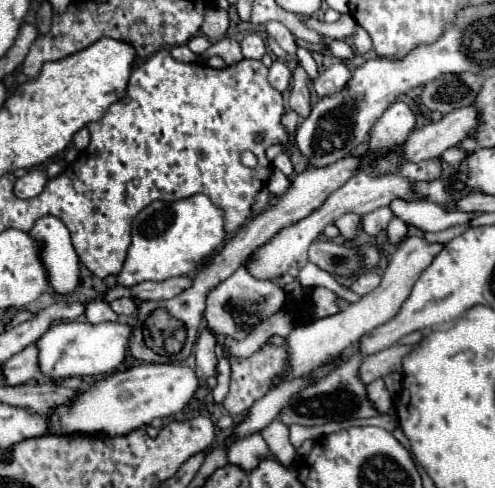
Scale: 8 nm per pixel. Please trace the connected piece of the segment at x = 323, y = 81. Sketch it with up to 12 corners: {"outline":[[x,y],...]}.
{"outline":[[337,62],[313,80],[319,96],[343,90],[351,78]]}

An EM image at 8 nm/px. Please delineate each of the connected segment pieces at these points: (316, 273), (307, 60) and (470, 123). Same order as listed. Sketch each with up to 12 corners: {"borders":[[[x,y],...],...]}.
{"borders":[[[307,262],[299,272],[301,286],[323,286],[347,302],[359,296]],[[297,48],[299,64],[309,78],[317,76],[317,66],[307,48]],[[465,106],[411,132],[403,158],[437,158],[467,138],[477,110]]]}

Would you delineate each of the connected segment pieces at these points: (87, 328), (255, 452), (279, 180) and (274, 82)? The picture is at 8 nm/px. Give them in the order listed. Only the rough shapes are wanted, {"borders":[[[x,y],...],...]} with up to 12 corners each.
{"borders":[[[57,322],[39,338],[51,380],[105,376],[125,358],[121,322]],[[261,434],[235,440],[228,462],[251,471],[259,456],[269,456]],[[275,170],[269,178],[269,192],[281,196],[287,192],[291,180]],[[275,60],[269,68],[269,84],[283,92],[291,72],[287,64]]]}

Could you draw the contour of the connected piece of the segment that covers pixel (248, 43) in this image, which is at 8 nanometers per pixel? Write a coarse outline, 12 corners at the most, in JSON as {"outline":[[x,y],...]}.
{"outline":[[257,32],[241,42],[243,58],[261,58],[267,53],[265,38]]}

